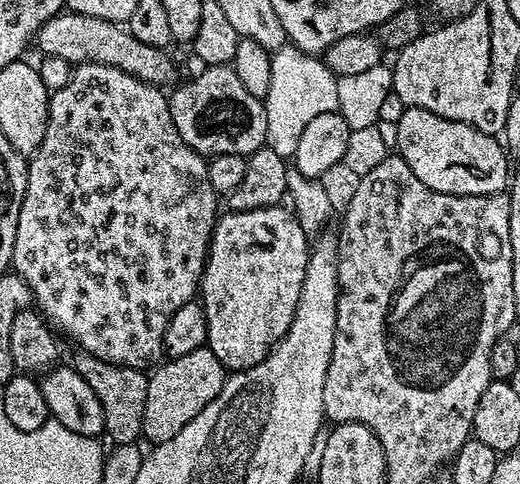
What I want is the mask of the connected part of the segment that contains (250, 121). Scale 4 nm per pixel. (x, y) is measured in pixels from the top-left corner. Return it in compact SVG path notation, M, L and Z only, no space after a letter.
M208 65L200 70L192 81L176 84L167 98L177 135L181 135L181 139L205 159L217 155L248 158L264 148L267 140L264 102L249 95L241 79L237 79L237 71L233 71L230 65Z

